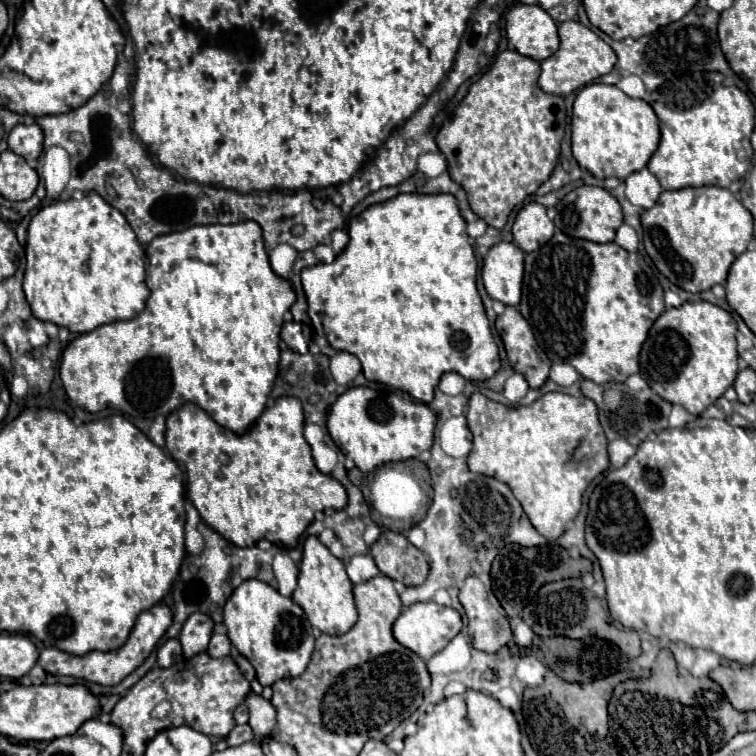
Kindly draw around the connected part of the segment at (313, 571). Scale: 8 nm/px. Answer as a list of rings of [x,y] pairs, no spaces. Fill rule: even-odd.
[[[309,536],[303,544],[303,558],[299,564],[299,584],[291,598],[305,610],[311,626],[331,636],[345,634],[357,622],[357,610],[351,590],[353,584],[345,572],[343,562],[335,558],[329,552],[329,548],[317,540],[317,536]]]

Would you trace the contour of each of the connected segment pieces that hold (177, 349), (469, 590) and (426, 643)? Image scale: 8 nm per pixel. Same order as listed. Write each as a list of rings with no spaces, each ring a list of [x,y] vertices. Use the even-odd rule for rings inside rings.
[[[245,220],[239,224],[197,224],[191,226],[187,230],[181,232],[171,232],[171,234],[161,234],[157,238],[153,238],[147,244],[147,258],[149,258],[149,266],[147,266],[147,286],[151,290],[151,296],[143,308],[143,312],[139,312],[137,316],[133,316],[131,320],[117,320],[117,322],[109,322],[103,324],[91,332],[85,332],[81,336],[77,336],[75,340],[69,342],[67,350],[63,352],[61,358],[61,380],[65,386],[67,396],[81,408],[89,410],[89,412],[99,412],[105,408],[113,408],[119,410],[123,414],[129,414],[133,418],[155,418],[155,414],[167,416],[173,408],[179,408],[185,402],[193,402],[199,408],[203,408],[205,412],[209,412],[209,416],[213,416],[213,420],[217,424],[221,424],[223,428],[229,428],[237,434],[245,432],[255,420],[257,416],[261,416],[267,398],[271,394],[271,386],[275,382],[277,376],[277,366],[279,366],[279,330],[283,324],[283,316],[285,312],[295,304],[295,290],[293,284],[281,276],[277,276],[271,270],[269,264],[269,256],[263,244],[263,232],[261,226],[253,220]]]
[[[469,576],[463,582],[463,586],[459,590],[459,602],[465,608],[465,614],[469,620],[469,624],[467,624],[469,636],[477,650],[493,654],[513,638],[507,618],[501,616],[489,604],[487,592],[479,578]]]
[[[415,602],[411,606],[405,606],[403,612],[399,614],[399,618],[395,620],[393,636],[399,644],[403,644],[405,648],[409,648],[417,656],[421,656],[423,662],[427,662],[433,654],[443,650],[459,634],[461,626],[463,626],[463,622],[455,608],[439,606],[435,602]]]

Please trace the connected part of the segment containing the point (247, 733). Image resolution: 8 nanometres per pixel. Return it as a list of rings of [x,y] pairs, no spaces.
[[[243,724],[243,726],[235,726],[229,736],[227,736],[227,744],[229,746],[239,746],[239,744],[245,744],[245,742],[251,742],[255,738],[253,730],[249,724]]]

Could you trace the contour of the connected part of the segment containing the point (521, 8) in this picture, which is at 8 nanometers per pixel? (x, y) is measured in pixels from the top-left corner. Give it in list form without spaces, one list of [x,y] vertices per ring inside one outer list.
[[[517,4],[505,16],[509,46],[537,62],[549,58],[559,48],[557,24],[537,4]]]

